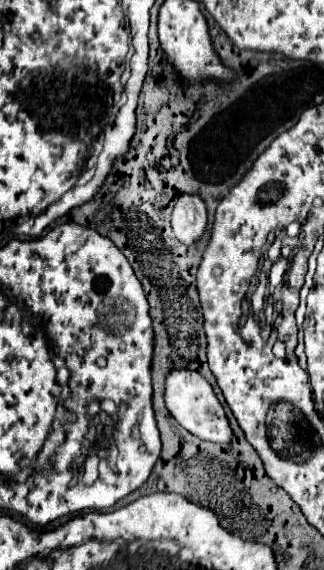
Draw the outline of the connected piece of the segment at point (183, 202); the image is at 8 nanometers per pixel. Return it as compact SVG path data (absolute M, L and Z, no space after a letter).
M180 194L172 216L172 230L184 244L194 244L206 230L206 206L196 194Z

